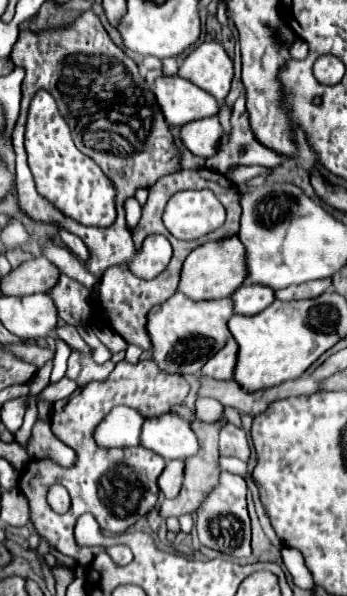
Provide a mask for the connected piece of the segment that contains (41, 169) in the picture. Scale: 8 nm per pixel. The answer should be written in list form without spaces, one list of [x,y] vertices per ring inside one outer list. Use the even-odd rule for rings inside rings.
[[[48,92],[34,96],[26,124],[26,154],[36,190],[64,216],[84,226],[110,226],[116,220],[116,188],[94,160],[82,154],[72,138],[66,120],[60,116],[54,98]]]

